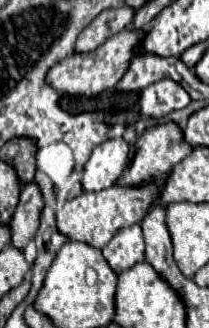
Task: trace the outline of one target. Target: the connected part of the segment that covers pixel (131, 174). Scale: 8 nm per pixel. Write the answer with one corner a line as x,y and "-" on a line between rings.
165,122
165,124
157,124
153,128
147,128
135,142
135,156
131,160
131,166
125,168
125,172
121,174
119,182
125,186
135,186
135,184
143,184
143,182
157,182
163,184
163,178
167,174
171,174
173,166
177,162
181,162
185,156
191,154
191,146
185,142
183,138
183,130
179,128
179,124
175,122

